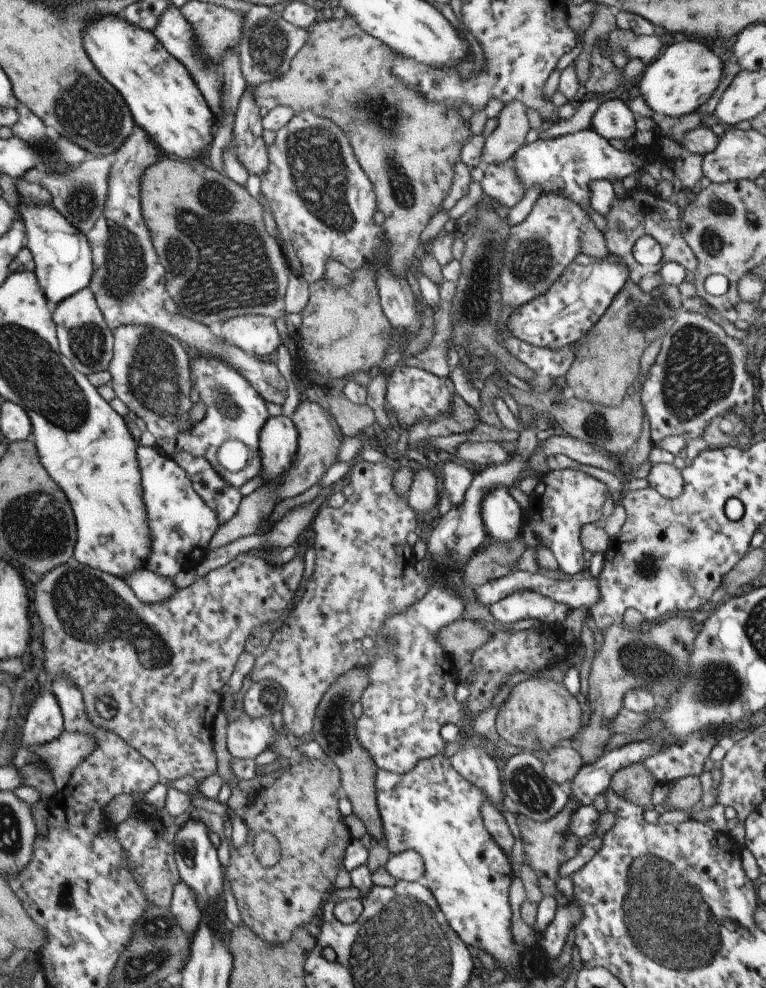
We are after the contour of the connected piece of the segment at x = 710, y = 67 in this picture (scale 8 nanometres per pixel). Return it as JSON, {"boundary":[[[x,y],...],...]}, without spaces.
{"boundary":[[[684,37],[681,42],[665,45],[660,56],[646,66],[638,77],[639,94],[656,114],[686,116],[698,110],[712,96],[720,84],[724,68],[722,59],[710,48]]]}

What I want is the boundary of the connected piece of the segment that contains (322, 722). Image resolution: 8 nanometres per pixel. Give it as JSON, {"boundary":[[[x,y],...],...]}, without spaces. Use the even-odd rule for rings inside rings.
{"boundary":[[[359,666],[340,676],[326,692],[323,700],[318,704],[312,726],[314,740],[324,749],[329,760],[338,768],[341,786],[350,799],[353,814],[358,816],[367,833],[380,840],[384,830],[380,812],[376,804],[376,772],[379,768],[356,740],[356,719],[352,713],[352,706],[360,701],[364,688],[368,686],[368,674]]]}

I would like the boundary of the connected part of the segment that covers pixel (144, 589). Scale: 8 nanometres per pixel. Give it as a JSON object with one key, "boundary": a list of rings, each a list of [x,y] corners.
{"boundary":[[[146,568],[128,574],[124,582],[140,601],[148,604],[164,602],[178,590],[172,578],[164,578]]]}

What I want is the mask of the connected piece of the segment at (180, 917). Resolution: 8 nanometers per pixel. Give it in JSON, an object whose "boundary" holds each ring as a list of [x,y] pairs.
{"boundary":[[[181,880],[176,884],[173,891],[170,912],[176,920],[176,924],[190,936],[193,940],[194,935],[201,924],[201,910],[198,908],[196,894],[188,888],[188,884]]]}

